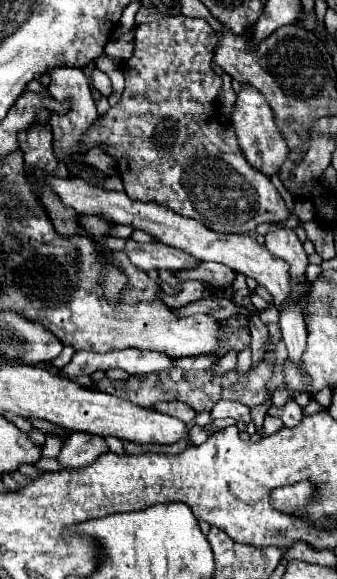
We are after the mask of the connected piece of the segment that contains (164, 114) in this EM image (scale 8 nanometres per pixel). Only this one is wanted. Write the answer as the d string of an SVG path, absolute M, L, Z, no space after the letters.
M171 16L165 20L155 20L149 24L141 24L135 30L135 52L131 56L131 60L125 64L125 90L121 94L121 100L117 102L117 106L109 108L109 112L103 118L97 118L97 122L91 126L85 142L89 142L89 148L99 146L103 148L107 154L111 154L117 160L121 178L123 178L123 186L125 192L133 198L133 200L141 200L141 202L157 202L163 204L167 208L171 208L173 212L187 216L187 218L195 218L197 222L203 222L203 226L215 230L215 232L235 232L235 234L249 234L253 232L259 224L263 222L287 222L289 218L289 210L283 202L283 198L279 196L277 188L273 186L273 182L259 170L255 170L245 158L243 152L239 150L239 142L235 138L235 130L233 126L223 126L217 120L209 118L209 100L215 100L219 90L221 90L221 78L213 72L211 68L211 60L213 60L213 50L217 46L217 36L213 32L213 28L201 20L201 18L187 18L187 16Z

